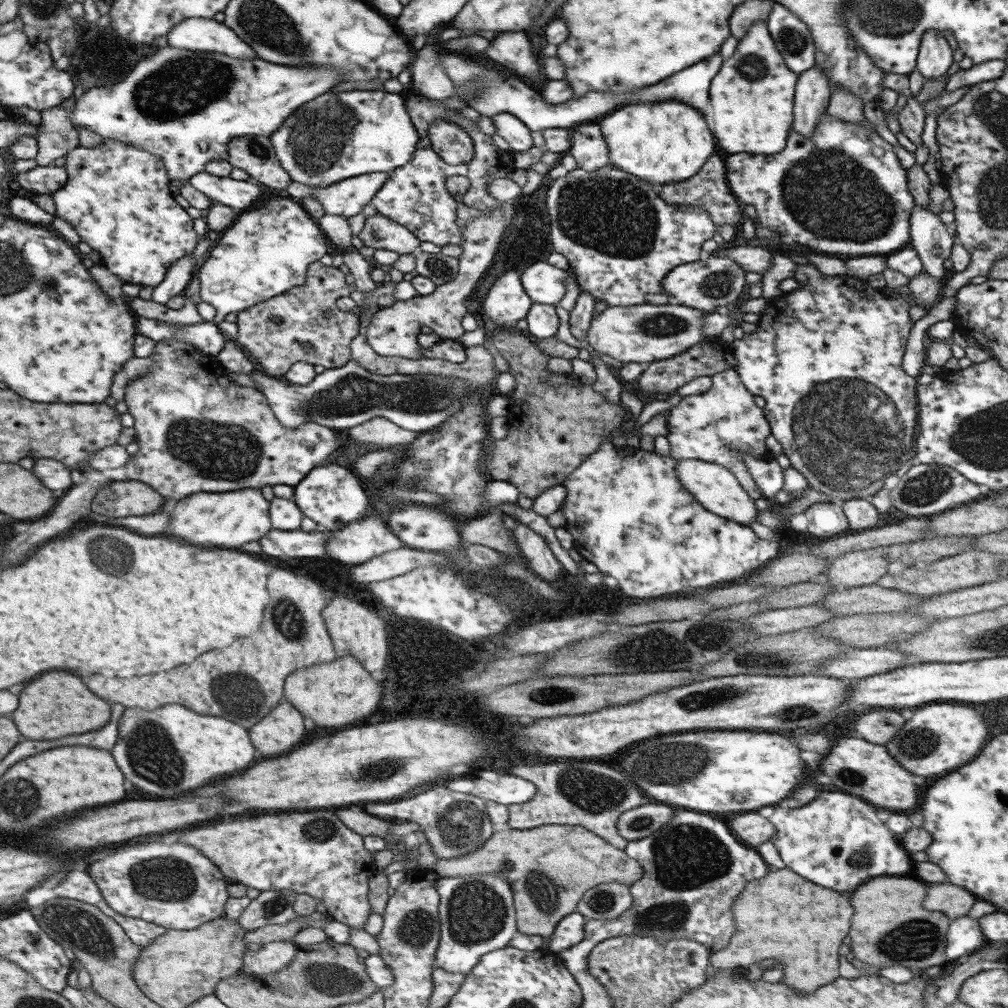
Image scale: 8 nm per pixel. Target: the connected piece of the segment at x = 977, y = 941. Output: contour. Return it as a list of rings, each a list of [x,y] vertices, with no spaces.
[[[957,918],[949,924],[945,936],[945,958],[954,961],[961,956],[973,954],[979,946],[985,944],[981,930],[973,918]]]

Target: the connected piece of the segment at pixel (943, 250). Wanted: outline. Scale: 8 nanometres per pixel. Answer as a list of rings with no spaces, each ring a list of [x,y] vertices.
[[[914,204],[909,215],[909,242],[922,264],[922,270],[943,285],[949,276],[943,262],[949,259],[955,237],[929,209]]]

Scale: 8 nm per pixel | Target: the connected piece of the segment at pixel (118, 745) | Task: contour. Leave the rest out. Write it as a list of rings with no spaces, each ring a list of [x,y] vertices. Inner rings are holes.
[[[166,704],[153,710],[127,708],[117,723],[117,740],[111,747],[125,780],[151,796],[177,796],[199,784],[213,782],[227,774],[249,768],[255,750],[241,726],[217,718],[201,716],[187,707]]]

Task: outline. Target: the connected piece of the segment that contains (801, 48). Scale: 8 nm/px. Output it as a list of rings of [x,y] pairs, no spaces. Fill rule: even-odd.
[[[773,4],[767,16],[766,27],[773,40],[775,50],[781,54],[785,64],[796,75],[814,65],[815,46],[810,30],[797,16],[793,16],[781,4]]]

